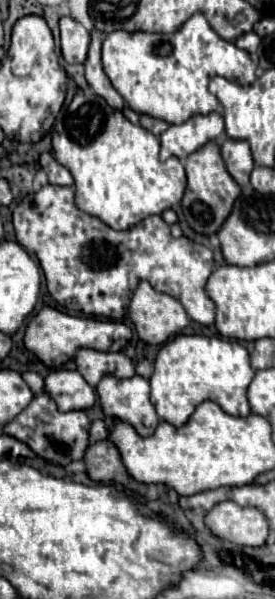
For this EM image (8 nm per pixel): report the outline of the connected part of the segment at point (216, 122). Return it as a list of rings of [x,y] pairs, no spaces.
[[[219,113],[209,115],[195,115],[181,125],[171,125],[161,135],[161,155],[159,159],[165,161],[169,157],[185,159],[205,143],[215,141],[225,131],[223,117]]]

